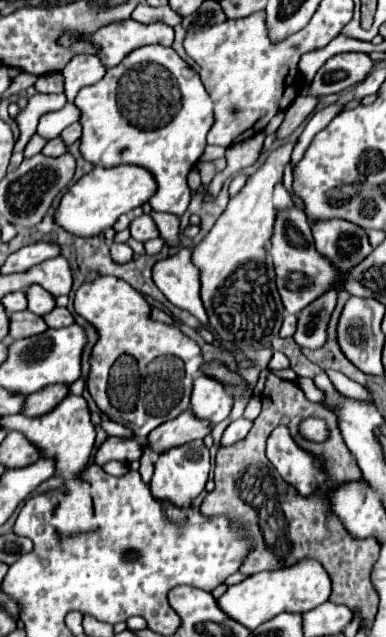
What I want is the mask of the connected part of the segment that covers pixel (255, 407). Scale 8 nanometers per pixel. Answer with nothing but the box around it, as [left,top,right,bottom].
[243,396,262,421]

